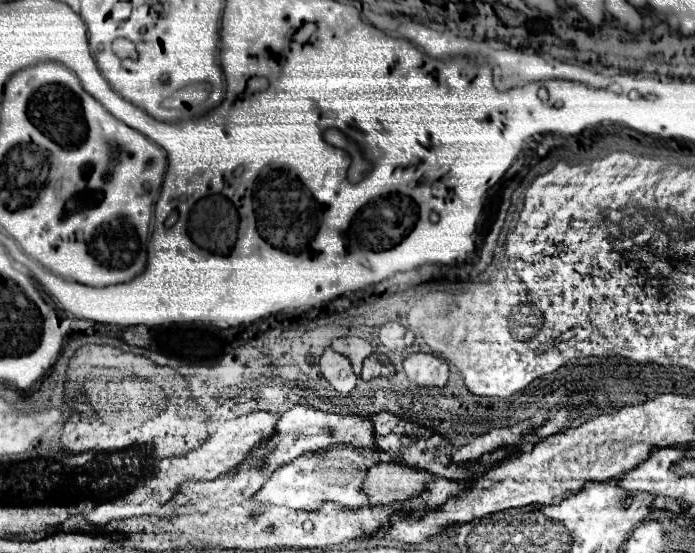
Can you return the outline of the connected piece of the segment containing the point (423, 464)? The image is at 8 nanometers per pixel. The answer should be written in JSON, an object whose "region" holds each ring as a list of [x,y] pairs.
{"region":[[[380,412],[380,414],[370,414],[370,420],[374,420],[374,438],[376,438],[376,450],[378,452],[388,452],[392,456],[396,456],[396,462],[402,462],[410,468],[418,468],[418,470],[426,470],[432,472],[434,476],[442,476],[448,480],[468,480],[474,470],[466,470],[466,466],[456,466],[452,464],[452,446],[450,442],[446,442],[440,434],[430,432],[422,426],[416,426],[412,422],[404,422],[388,412]]]}

